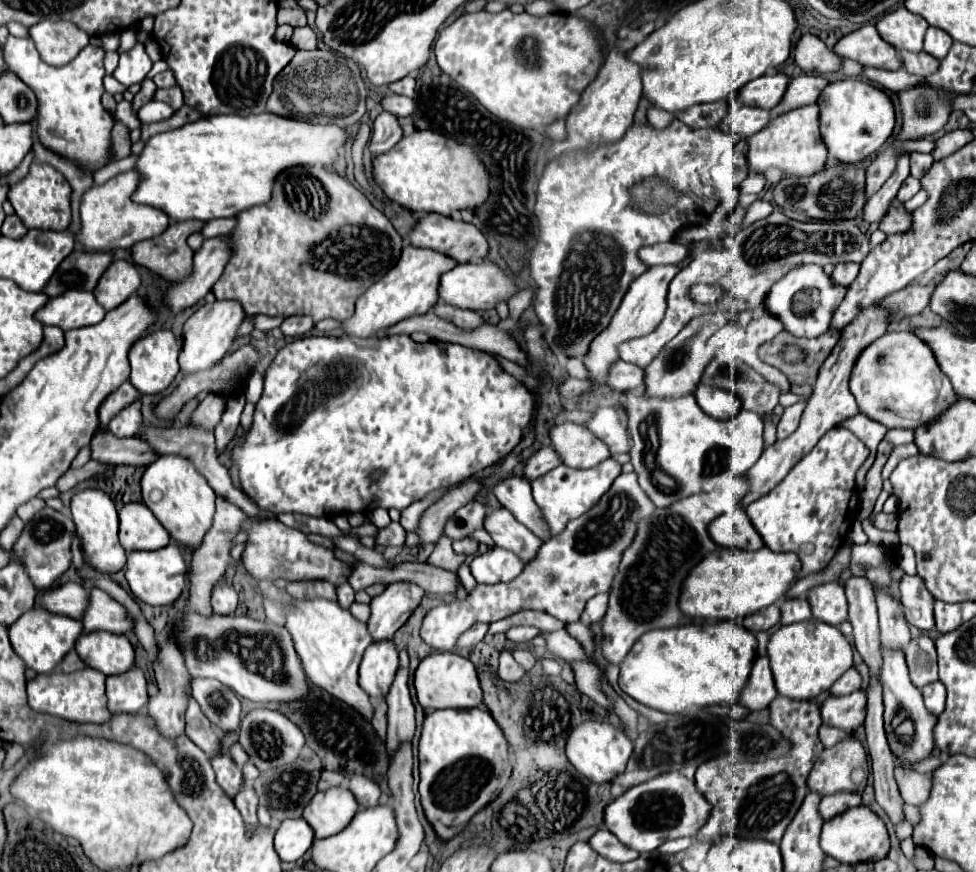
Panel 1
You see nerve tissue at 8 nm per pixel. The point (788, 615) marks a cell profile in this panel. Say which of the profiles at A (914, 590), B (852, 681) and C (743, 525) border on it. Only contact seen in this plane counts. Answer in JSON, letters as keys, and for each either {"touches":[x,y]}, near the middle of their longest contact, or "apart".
{"A":"apart","B":"apart","C":"apart"}

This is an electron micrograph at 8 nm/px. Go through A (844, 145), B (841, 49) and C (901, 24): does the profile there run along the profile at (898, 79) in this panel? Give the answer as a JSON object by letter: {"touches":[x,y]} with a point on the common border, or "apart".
{"A":{"touches":[870,82]},"B":{"touches":[883,68]},"C":"apart"}

